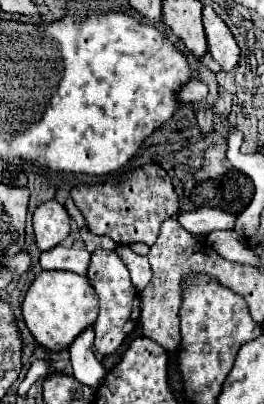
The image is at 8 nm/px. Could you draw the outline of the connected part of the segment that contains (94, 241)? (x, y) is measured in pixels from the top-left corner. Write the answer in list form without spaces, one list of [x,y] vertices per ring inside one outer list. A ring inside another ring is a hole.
[[[86,227],[80,229],[80,237],[82,237],[82,241],[84,241],[84,245],[86,245],[86,249],[88,249],[90,253],[94,253],[96,249],[116,249],[116,247],[118,247],[110,237],[94,235],[94,233],[90,233]]]

